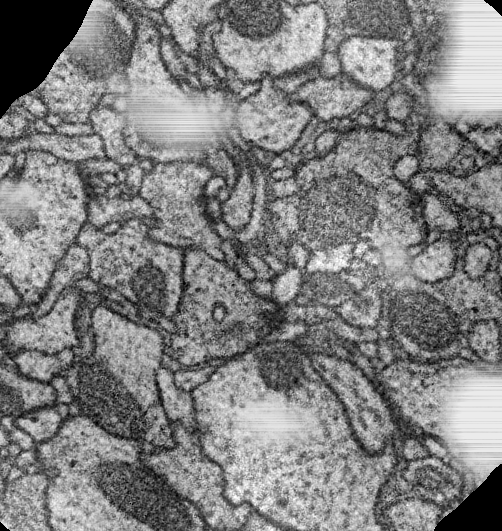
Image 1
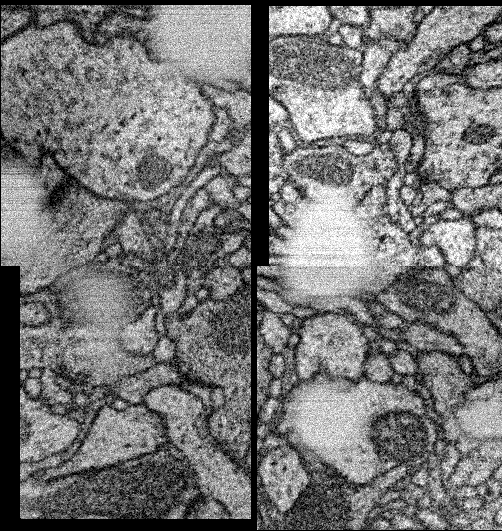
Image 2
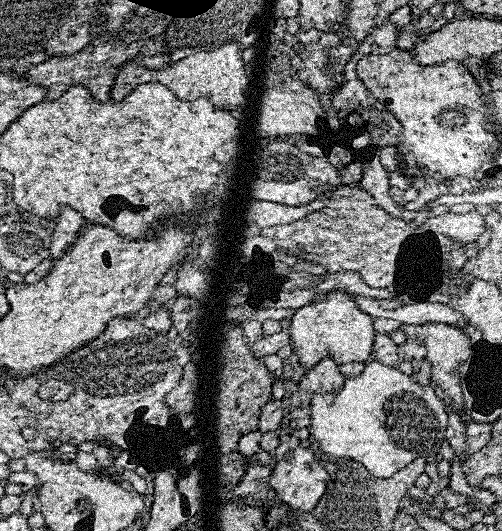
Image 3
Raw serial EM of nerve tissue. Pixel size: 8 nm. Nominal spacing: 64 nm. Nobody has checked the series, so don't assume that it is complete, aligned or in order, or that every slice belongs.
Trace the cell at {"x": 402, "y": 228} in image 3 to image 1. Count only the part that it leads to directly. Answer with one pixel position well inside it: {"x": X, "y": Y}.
{"x": 174, "y": 190}

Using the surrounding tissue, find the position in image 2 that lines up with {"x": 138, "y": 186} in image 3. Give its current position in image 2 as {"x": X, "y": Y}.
{"x": 100, "y": 142}

